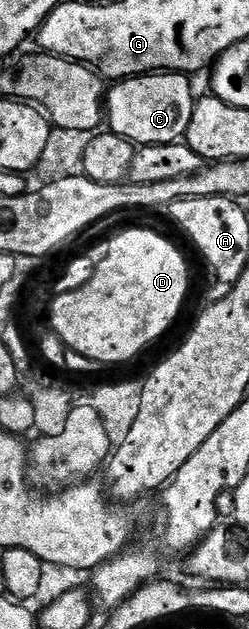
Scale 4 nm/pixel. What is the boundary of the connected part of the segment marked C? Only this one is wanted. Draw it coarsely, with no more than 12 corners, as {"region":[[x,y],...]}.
{"region":[[138,74],[105,94],[110,133],[136,147],[184,141],[188,75]]}

